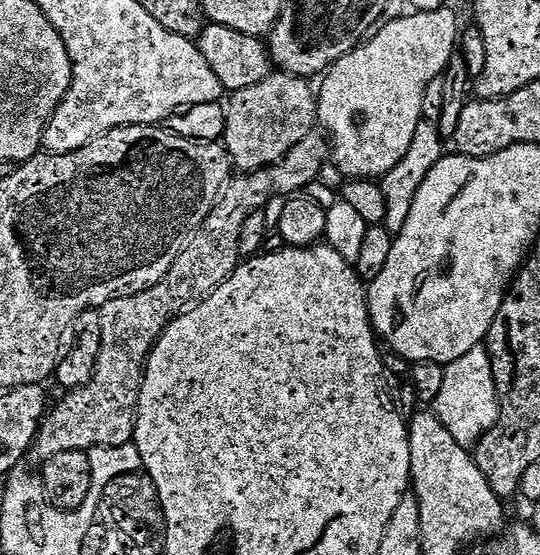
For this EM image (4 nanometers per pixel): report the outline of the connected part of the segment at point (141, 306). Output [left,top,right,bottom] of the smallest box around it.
[32,178,257,460]

